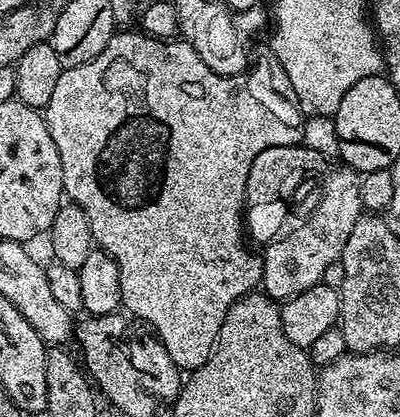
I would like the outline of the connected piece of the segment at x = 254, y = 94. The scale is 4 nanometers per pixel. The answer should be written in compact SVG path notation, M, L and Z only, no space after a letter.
M123 29L116 30L115 34L111 36L109 45L105 45L105 49L101 49L101 53L97 57L93 57L87 63L82 63L76 67L63 68L63 71L57 77L57 86L53 89L53 97L49 97L49 105L45 109L45 118L47 120L47 128L49 129L49 137L53 137L53 145L57 145L57 157L61 157L61 177L63 178L64 196L66 196L70 202L76 203L85 213L85 217L89 217L89 229L91 230L91 238L94 246L100 251L109 253L109 257L113 257L113 261L117 261L117 269L121 273L121 297L123 298L123 307L126 308L132 316L135 314L137 318L144 319L144 321L152 327L150 330L154 332L159 342L165 345L169 357L180 369L194 369L201 365L205 365L205 361L211 356L211 350L215 347L215 338L221 329L221 321L225 321L225 313L229 313L229 309L241 296L248 294L252 289L260 286L263 277L263 260L258 254L251 255L250 249L247 248L248 240L245 238L245 204L247 201L249 165L253 165L253 157L257 157L257 153L261 153L261 149L269 149L277 145L302 144L303 124L305 122L305 117L297 117L297 113L281 113L281 111L277 109L277 105L281 105L281 103L275 103L275 95L273 95L273 91L271 91L271 57L261 58L260 63L257 64L255 68L252 66L250 69L243 71L242 74L218 75L217 72L214 72L213 69L206 65L205 61L198 56L197 50L191 47L188 42L153 39L150 35L143 34L142 30L139 29L135 29L135 31L123 31Z

